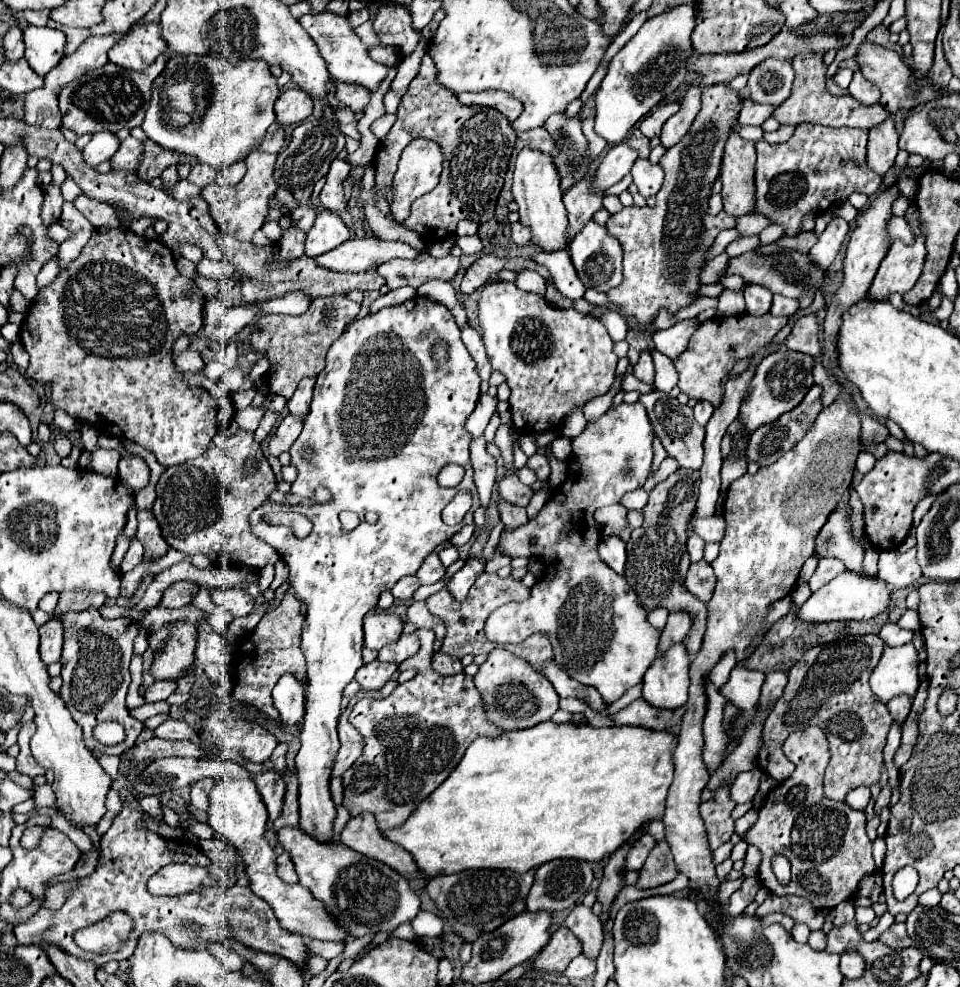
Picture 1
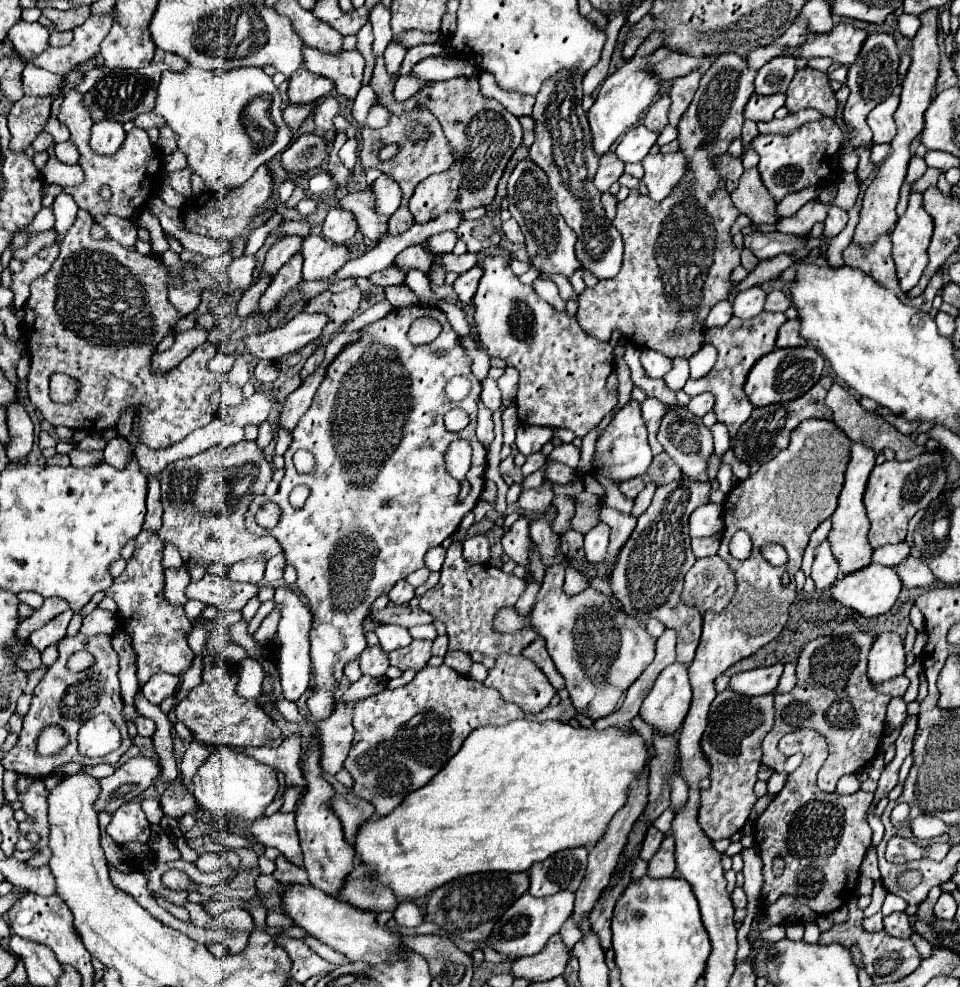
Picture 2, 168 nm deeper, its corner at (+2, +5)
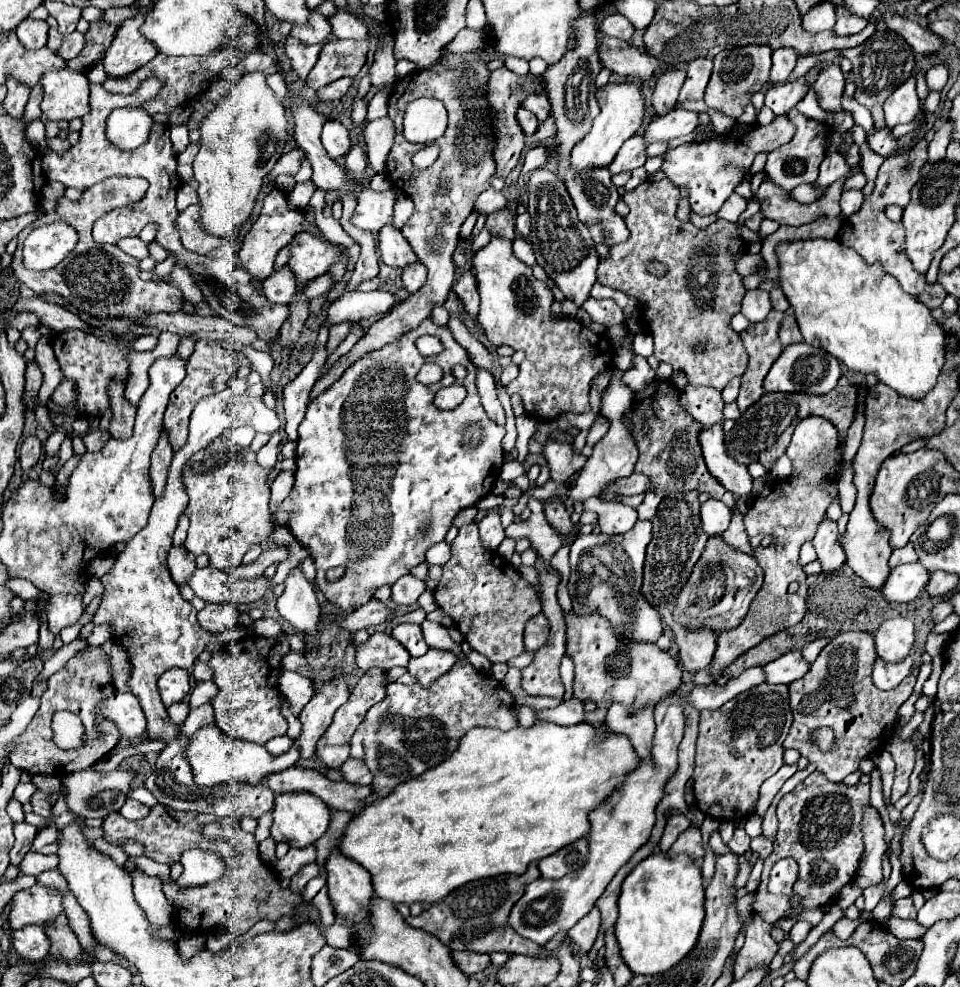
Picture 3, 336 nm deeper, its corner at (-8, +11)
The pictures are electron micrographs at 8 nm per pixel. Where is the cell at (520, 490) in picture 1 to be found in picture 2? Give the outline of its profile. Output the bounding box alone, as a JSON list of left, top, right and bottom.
[518,482,554,512]

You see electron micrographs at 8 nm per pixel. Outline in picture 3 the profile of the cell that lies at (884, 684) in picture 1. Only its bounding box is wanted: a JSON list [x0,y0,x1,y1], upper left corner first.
[874,618,914,662]

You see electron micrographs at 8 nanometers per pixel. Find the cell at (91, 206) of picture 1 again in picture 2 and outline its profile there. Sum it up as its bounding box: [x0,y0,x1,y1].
[94,216,136,246]

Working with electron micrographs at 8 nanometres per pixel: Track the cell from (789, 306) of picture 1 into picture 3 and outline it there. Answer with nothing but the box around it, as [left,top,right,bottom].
[770,286,790,312]

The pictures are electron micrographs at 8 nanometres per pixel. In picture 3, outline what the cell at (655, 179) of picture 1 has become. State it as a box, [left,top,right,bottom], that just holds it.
[662,116,794,216]

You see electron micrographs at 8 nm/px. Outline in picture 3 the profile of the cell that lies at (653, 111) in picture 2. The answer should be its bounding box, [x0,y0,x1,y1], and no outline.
[652,68,686,116]

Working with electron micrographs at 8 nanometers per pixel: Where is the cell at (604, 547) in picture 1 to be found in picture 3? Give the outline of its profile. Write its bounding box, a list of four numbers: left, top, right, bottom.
[584,498,638,534]

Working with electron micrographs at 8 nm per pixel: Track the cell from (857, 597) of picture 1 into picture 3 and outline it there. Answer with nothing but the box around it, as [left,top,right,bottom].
[882,562,930,602]

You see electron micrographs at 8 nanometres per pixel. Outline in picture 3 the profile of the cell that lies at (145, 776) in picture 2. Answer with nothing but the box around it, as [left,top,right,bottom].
[62,768,134,820]

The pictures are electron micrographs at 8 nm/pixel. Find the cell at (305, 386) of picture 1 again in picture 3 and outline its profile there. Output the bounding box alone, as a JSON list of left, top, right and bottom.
[326,320,360,354]

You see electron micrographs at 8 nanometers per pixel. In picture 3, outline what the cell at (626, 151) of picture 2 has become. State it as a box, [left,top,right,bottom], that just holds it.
[644,108,698,144]

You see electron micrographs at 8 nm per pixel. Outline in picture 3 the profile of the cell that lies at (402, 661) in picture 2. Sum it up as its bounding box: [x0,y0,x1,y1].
[408,650,458,688]

